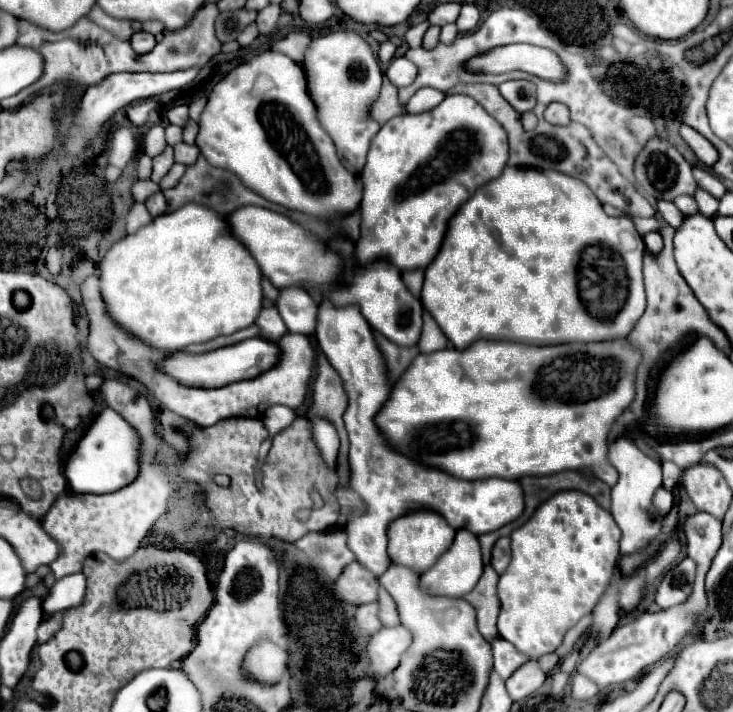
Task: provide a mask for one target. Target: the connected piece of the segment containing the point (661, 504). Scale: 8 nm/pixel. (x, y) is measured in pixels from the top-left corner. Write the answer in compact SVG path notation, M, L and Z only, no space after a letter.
M659 489L655 493L655 507L659 509L661 515L667 515L667 511L671 511L673 507L673 493L667 489Z

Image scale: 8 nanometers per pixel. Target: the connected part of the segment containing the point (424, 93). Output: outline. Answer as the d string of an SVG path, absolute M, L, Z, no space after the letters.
M419 89L407 103L405 111L407 113L425 113L437 107L445 99L445 93L435 91L435 89Z

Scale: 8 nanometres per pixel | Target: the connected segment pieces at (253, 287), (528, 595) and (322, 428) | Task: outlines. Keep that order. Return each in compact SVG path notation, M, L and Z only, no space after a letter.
M187 203L187 207L179 209L179 211L173 211L173 213L165 213L165 215L159 215L155 217L149 225L141 227L135 235L127 235L123 237L119 243L115 243L105 259L101 261L101 293L103 293L103 299L107 303L107 313L129 333L133 333L135 337L139 337L141 341L145 341L147 345L151 347L157 347L157 349L167 349L167 351L179 351L187 345L193 345L193 343L205 343L205 341L211 341L219 335L231 335L235 331L241 331L243 327L251 327L255 323L255 319L259 317L259 311L263 307L263 289L261 289L261 269L255 261L255 257L249 253L249 249L231 233L231 227L227 223L227 215L223 213L215 213L211 211L211 207L201 207L199 203Z
M559 491L551 499L539 505L529 523L513 533L511 549L513 557L507 571L499 578L499 635L515 645L515 649L527 659L539 659L541 655L553 653L567 633L581 617L589 615L595 603L607 589L613 567L620 557L619 541L621 531L609 511L599 507L595 499L581 491Z
M313 419L313 431L315 431L315 443L327 461L327 465L337 465L337 451L339 451L339 437L331 423L325 423L323 419Z

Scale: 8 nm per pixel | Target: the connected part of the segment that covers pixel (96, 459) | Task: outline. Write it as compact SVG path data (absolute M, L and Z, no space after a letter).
M103 409L89 431L77 445L77 451L69 457L65 465L65 477L69 489L75 493L111 493L123 489L127 483L133 483L139 475L139 455L141 455L141 437L117 411Z

